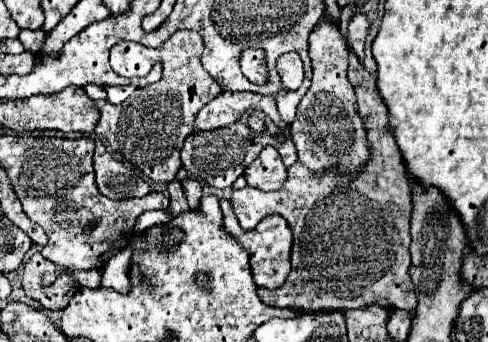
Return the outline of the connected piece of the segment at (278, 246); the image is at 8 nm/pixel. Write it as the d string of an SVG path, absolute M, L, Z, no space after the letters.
M227 200L221 202L221 210L223 210L223 230L235 238L247 252L249 252L249 264L251 264L251 274L253 274L253 282L257 288L267 288L267 290L275 290L279 288L287 274L289 274L289 254L291 254L291 228L285 224L285 220L279 214L271 214L265 216L259 226L251 232L243 232L235 220L233 208Z

